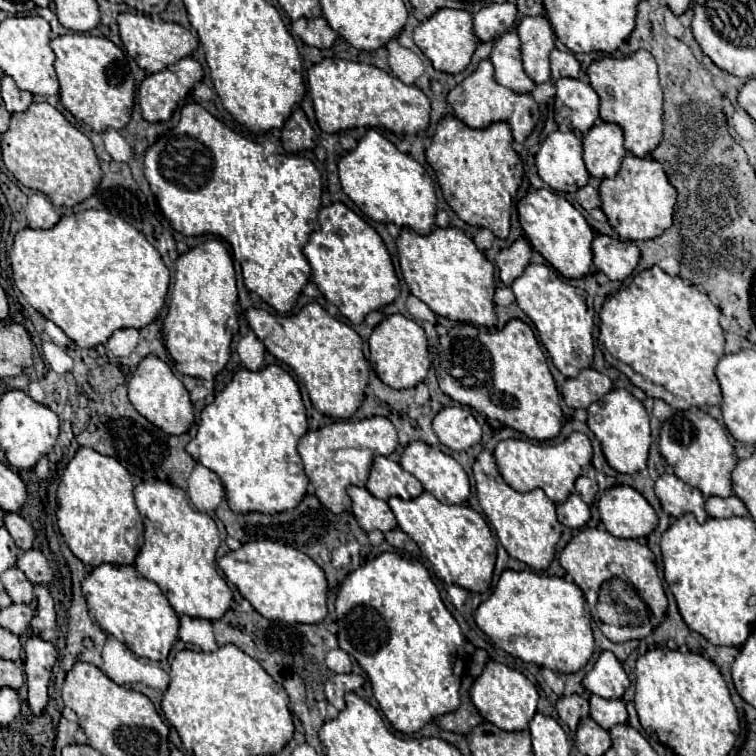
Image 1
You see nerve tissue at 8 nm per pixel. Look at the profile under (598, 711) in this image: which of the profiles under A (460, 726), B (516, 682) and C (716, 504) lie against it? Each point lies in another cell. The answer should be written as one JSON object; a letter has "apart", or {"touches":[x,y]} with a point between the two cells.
{"A":"apart","B":"apart","C":"apart"}

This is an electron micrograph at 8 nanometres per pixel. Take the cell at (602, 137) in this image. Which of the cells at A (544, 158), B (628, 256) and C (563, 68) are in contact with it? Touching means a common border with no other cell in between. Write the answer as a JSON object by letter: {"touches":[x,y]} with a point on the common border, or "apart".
{"A":{"touches":[583,159]},"B":"apart","C":"apart"}

